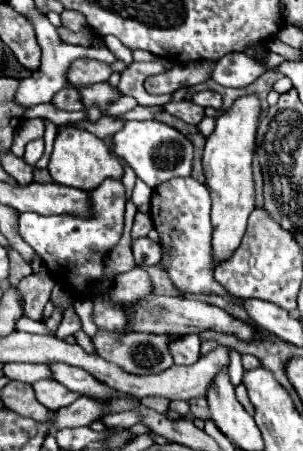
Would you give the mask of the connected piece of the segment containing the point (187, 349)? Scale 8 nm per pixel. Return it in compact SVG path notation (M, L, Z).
M198 334L174 336L168 344L168 350L174 358L174 364L194 364L200 358L200 338Z

